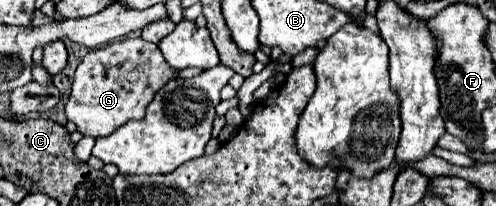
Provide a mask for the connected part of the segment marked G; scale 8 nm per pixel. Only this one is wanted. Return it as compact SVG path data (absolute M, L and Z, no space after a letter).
M124 38L84 56L74 74L72 94L66 104L66 116L84 136L108 136L128 120L142 120L146 106L154 94L170 80L178 78L178 70L168 66L160 48L142 38Z

